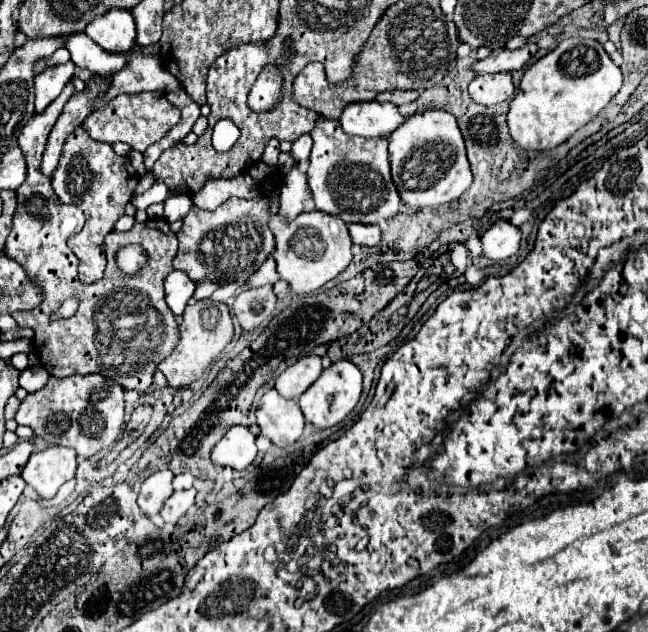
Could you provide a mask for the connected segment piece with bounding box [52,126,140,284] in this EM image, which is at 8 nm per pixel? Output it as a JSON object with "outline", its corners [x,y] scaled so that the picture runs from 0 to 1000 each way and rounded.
{"outline":[[[120,199],[99,228],[93,263],[80,278],[80,297],[93,320],[117,323],[133,342],[130,361],[105,380],[105,392],[120,405],[120,440],[127,449],[142,449],[157,440],[164,405],[160,373],[176,364],[176,351],[191,339],[191,323],[204,316],[204,304],[213,291],[213,272],[207,272],[194,247],[182,247],[170,228],[148,225],[139,212]]]}

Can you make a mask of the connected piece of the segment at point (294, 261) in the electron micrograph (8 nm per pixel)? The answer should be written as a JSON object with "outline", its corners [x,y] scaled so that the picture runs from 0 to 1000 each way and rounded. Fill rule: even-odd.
{"outline":[[[494,332],[466,335],[451,351],[438,351],[429,348],[429,342],[420,342],[417,364],[426,377],[423,408],[429,434],[448,449],[454,465],[478,465],[497,456],[543,415],[543,377],[537,370],[537,358],[519,342],[500,339]]]}

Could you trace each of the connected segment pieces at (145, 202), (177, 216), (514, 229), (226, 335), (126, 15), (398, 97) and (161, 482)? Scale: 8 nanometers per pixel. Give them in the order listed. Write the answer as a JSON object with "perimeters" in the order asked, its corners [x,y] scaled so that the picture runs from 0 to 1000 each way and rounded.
{"perimeters":[[[[238,288],[235,297],[225,301],[219,310],[210,310],[210,313],[204,316],[204,323],[207,323],[210,329],[222,332],[225,326],[231,326],[231,323],[238,323],[238,320],[253,320],[259,310],[262,310],[259,294],[256,294],[253,288]]],[[[275,307],[275,310],[262,310],[253,320],[253,345],[259,351],[272,351],[272,348],[284,348],[284,342],[296,332],[299,320],[293,316],[290,307]]],[[[769,348],[741,373],[741,380],[744,405],[759,411],[781,411],[784,405],[793,405],[799,399],[806,383],[806,364],[787,348]]],[[[306,475],[299,481],[290,481],[278,509],[278,541],[269,551],[265,563],[247,573],[244,585],[256,595],[265,614],[284,614],[302,604],[318,589],[318,582],[336,566],[336,560],[355,544],[358,535],[361,535],[361,516],[349,481],[330,475]]],[[[170,16],[130,51],[164,82],[198,82],[210,73],[210,32],[201,16]]],[[[605,142],[605,146],[586,146],[580,152],[580,161],[605,161],[605,165],[617,168],[617,165],[636,161],[642,155],[645,155],[642,142]]],[[[247,744],[222,759],[213,785],[213,801],[222,813],[238,816],[250,807],[253,794],[265,785],[265,756],[269,750],[262,744]]]]}

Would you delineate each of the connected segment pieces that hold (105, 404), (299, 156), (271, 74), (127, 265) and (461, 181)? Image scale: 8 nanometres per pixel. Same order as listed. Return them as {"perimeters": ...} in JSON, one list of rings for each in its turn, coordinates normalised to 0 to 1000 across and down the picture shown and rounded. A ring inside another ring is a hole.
{"perimeters":[[[[114,592],[105,598],[77,595],[65,617],[34,633],[25,668],[46,674],[80,706],[105,706],[114,709],[123,725],[139,725],[167,712],[182,696],[191,671],[191,617],[182,604],[154,592]]],[[[469,212],[469,215],[463,215],[463,218],[451,228],[448,244],[451,244],[460,256],[469,256],[469,253],[475,253],[478,237],[481,237],[481,215],[478,215],[478,212]]],[[[410,104],[384,146],[383,168],[392,177],[420,171],[429,161],[432,139],[435,139],[435,120],[432,120],[429,108]]],[[[191,389],[179,399],[179,418],[194,437],[210,437],[225,421],[225,402],[219,389]]],[[[657,174],[633,184],[599,218],[605,285],[623,316],[636,329],[682,326],[716,307],[728,291],[728,272],[719,250],[716,222],[707,193],[685,174]]]]}

